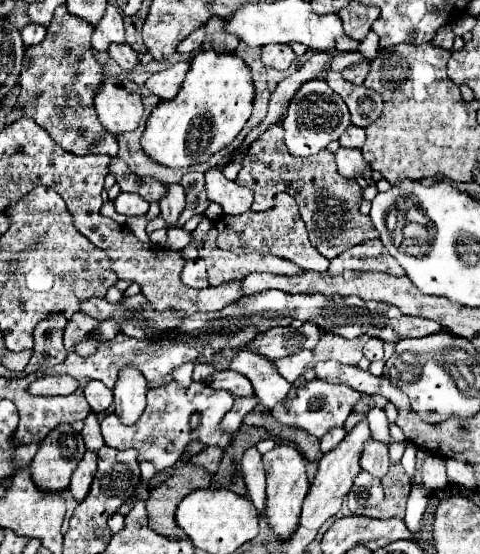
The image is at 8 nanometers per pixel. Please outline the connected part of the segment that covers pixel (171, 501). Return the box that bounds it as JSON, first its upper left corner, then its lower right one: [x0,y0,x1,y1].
[147,464,211,538]

